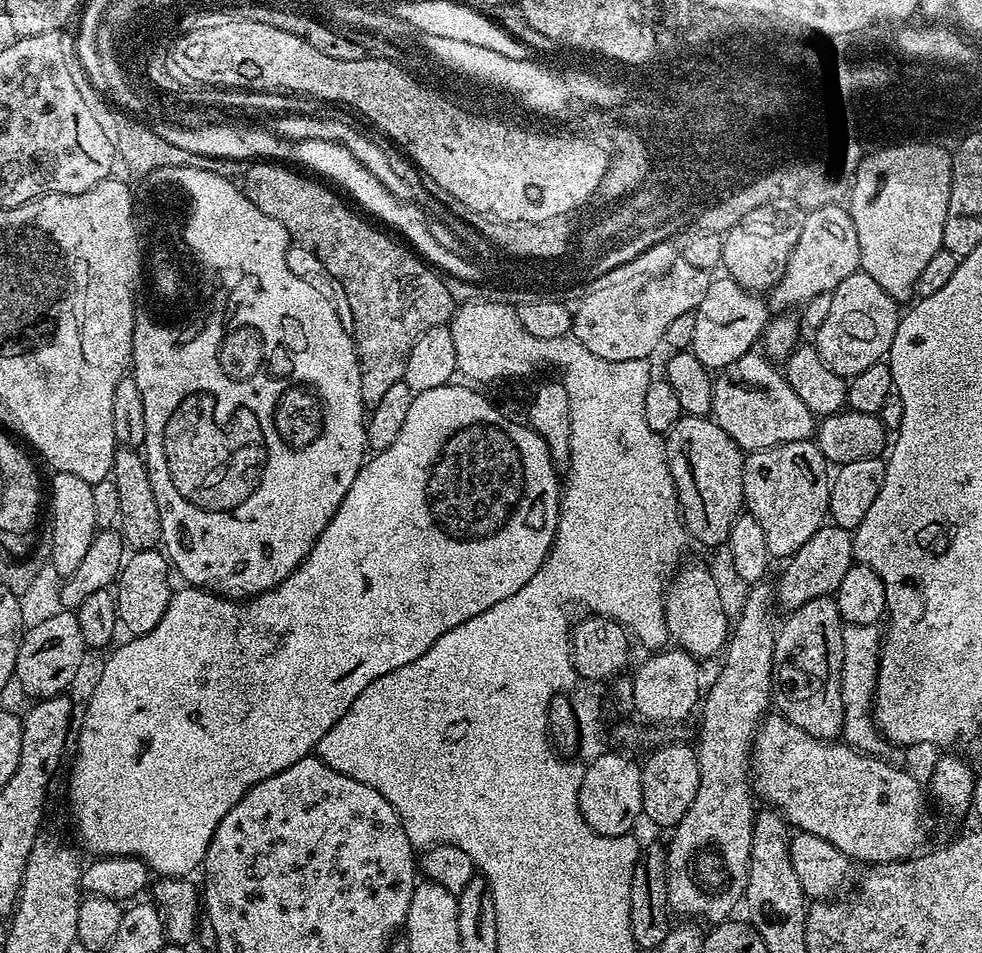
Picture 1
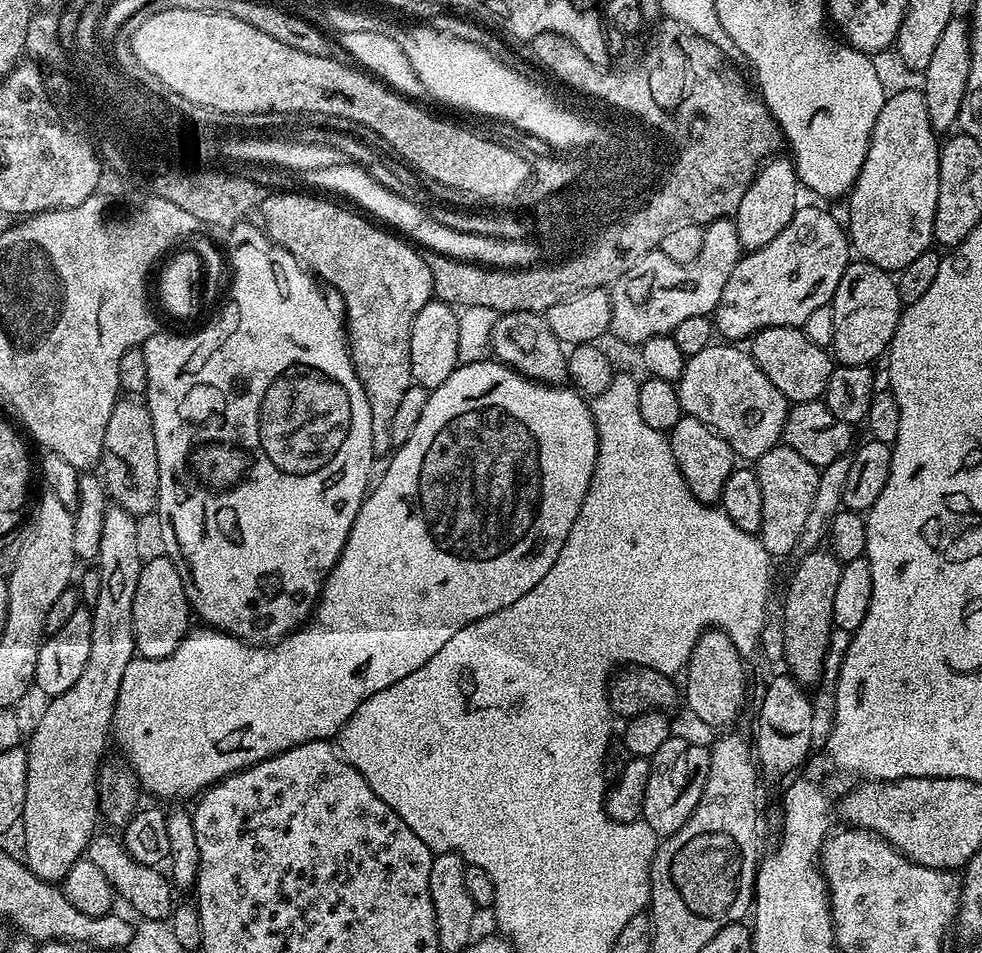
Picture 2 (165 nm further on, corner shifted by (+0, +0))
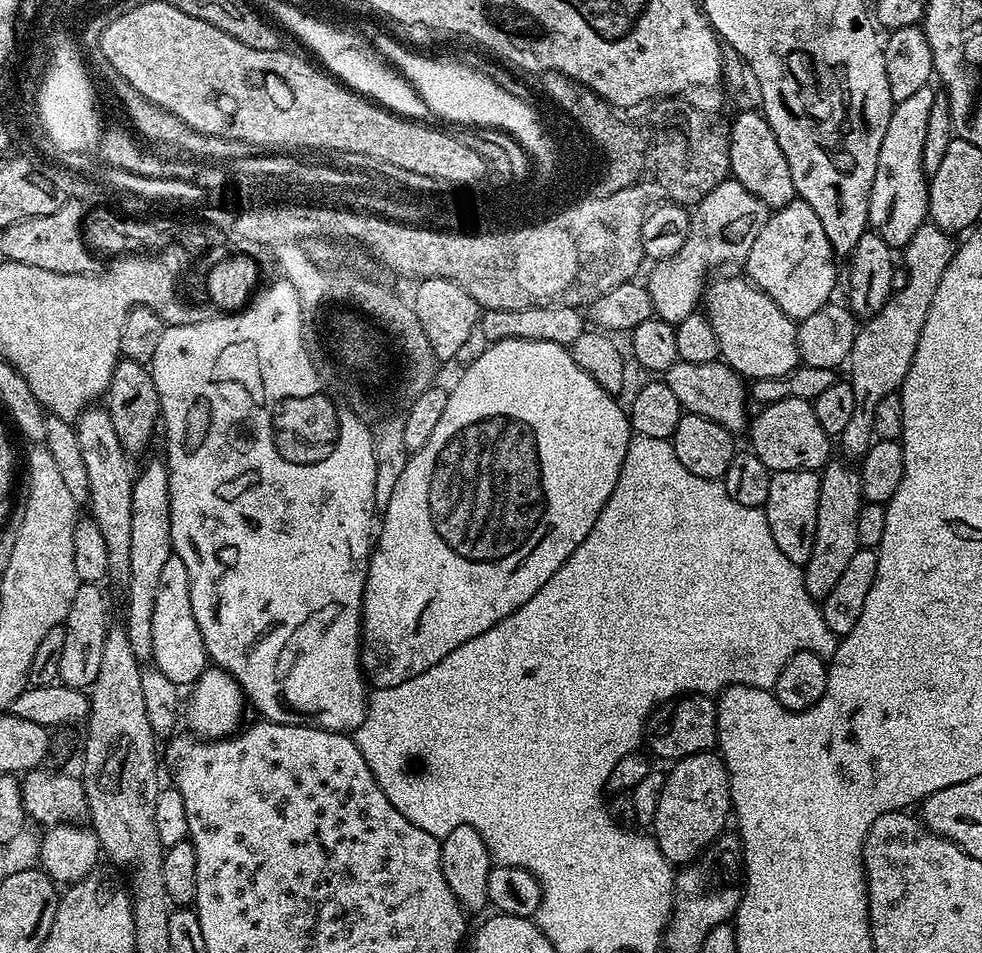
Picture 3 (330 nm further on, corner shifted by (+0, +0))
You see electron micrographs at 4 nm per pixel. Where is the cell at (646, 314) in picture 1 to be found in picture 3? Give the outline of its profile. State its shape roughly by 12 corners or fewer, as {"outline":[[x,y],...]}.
{"outline":[[735,178],[691,209],[682,250],[651,265],[655,315],[702,304],[712,268],[743,265],[769,215]]}

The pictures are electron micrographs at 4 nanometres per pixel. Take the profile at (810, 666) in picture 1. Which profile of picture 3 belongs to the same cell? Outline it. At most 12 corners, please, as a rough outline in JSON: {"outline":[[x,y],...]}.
{"outline":[[829,459],[819,473],[814,550],[802,565],[817,602],[861,547],[860,473]]}

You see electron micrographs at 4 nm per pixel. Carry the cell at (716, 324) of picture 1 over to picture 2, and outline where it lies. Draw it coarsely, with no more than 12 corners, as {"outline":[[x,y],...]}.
{"outline":[[797,207],[741,255],[714,328],[743,342],[832,303],[848,233]]}

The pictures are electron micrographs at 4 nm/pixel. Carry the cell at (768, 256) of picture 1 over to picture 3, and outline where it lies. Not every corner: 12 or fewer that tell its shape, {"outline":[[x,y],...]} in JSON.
{"outline":[[737,111],[728,166],[772,210],[797,199],[763,111]]}

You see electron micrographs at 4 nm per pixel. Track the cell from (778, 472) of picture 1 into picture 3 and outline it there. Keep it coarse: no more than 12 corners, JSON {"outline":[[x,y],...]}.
{"outline":[[773,472],[764,513],[774,543],[803,565],[814,550],[819,475]]}

